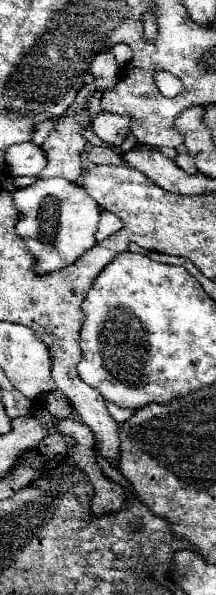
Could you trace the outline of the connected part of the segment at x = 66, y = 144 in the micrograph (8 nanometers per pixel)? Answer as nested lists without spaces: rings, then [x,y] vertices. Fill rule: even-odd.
[[[82,105],[78,113],[66,113],[60,117],[60,123],[42,143],[48,165],[40,177],[64,177],[68,181],[78,181],[86,145],[86,137],[82,135],[82,131],[90,127],[90,123],[92,115],[86,105]]]

